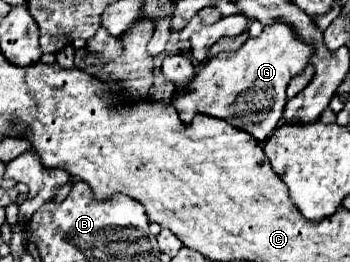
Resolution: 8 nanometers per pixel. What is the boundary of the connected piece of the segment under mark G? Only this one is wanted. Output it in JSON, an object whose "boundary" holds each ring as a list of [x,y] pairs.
{"boundary":[[[274,21],[264,27],[260,37],[248,37],[240,49],[222,51],[202,65],[190,83],[190,89],[178,93],[172,99],[172,105],[184,123],[190,123],[196,113],[204,113],[226,119],[230,125],[264,141],[282,119],[290,79],[308,65],[312,53],[314,47],[298,39],[292,25]]]}

